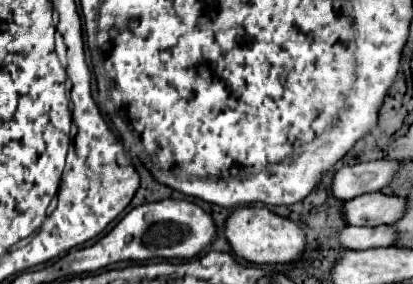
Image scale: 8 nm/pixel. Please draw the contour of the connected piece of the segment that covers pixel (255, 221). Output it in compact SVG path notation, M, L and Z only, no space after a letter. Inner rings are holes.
M241 206L225 220L225 238L237 258L251 264L287 264L303 254L303 230L287 218L269 212L265 206Z

